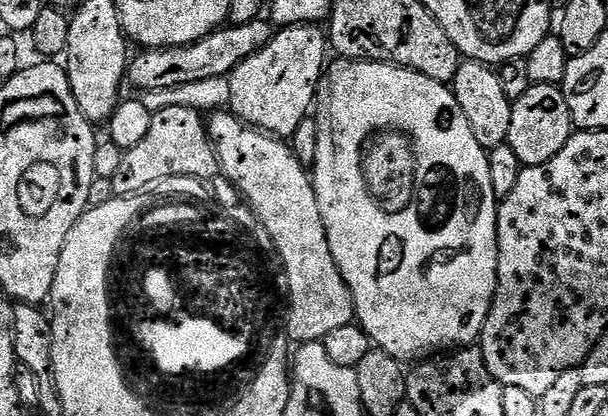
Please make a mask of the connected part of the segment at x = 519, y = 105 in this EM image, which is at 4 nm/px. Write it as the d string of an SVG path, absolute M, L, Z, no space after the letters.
M533 85L521 99L517 99L511 106L509 119L509 135L507 144L517 155L520 166L540 165L549 163L565 143L569 143L573 126L569 115L569 103L565 103L562 88L557 85Z

